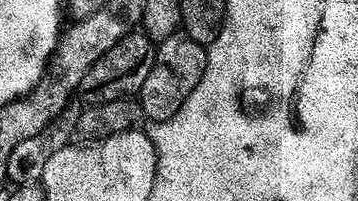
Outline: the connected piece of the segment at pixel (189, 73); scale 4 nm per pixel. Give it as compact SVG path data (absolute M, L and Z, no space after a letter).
M178 32L160 39L155 46L153 66L147 72L146 79L143 80L139 91L139 99L141 98L141 106L139 102L140 113L144 117L146 114L149 120L153 122L162 122L171 116L175 116L175 112L179 112L183 100L187 100L187 96L191 96L191 92L203 76L206 53L206 47L202 43L190 38L184 32Z

